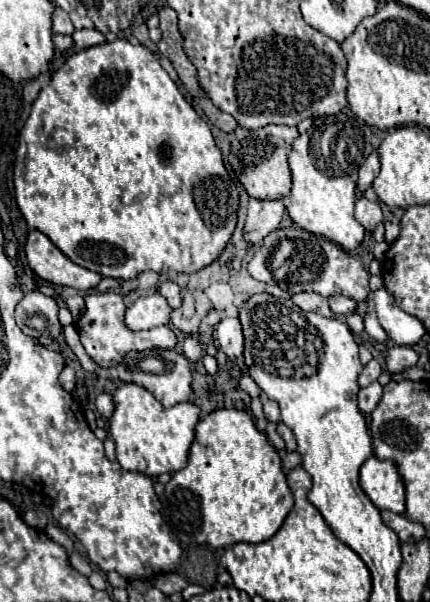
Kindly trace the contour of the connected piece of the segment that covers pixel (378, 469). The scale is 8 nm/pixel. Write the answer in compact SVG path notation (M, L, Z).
M368 457L360 467L360 485L378 509L404 513L404 481L392 459Z

